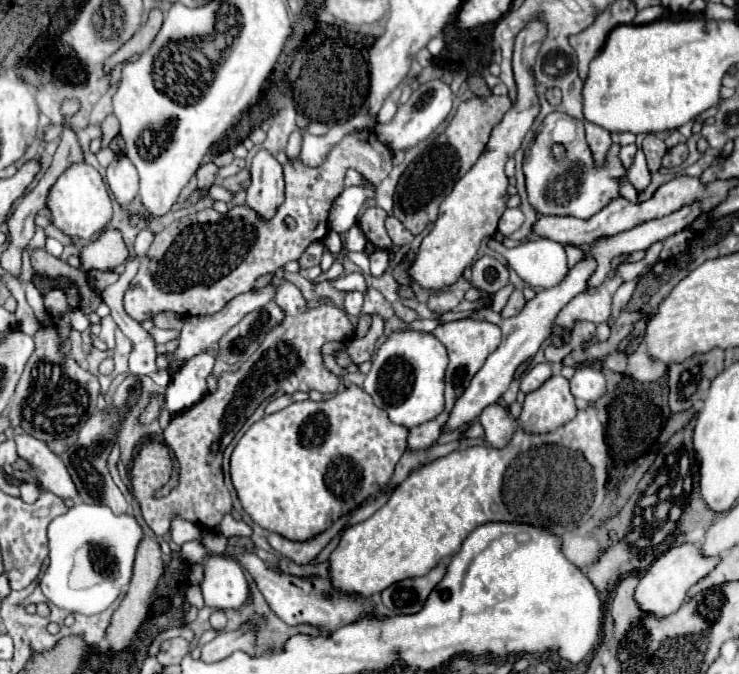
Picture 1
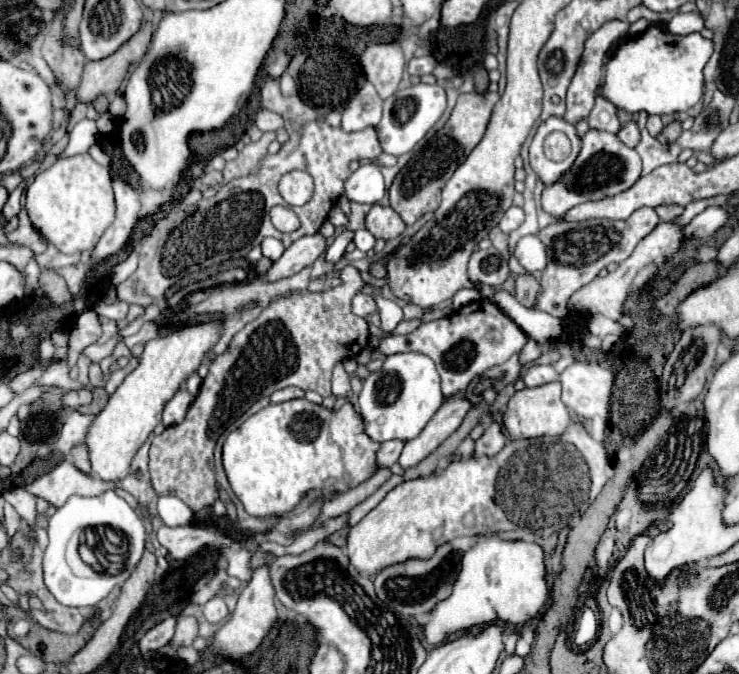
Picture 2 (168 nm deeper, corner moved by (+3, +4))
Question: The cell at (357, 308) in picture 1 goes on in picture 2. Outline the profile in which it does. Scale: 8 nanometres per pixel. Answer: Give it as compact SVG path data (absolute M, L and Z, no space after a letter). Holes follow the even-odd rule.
M357 293L357 295L353 297L353 301L351 301L351 309L353 309L355 315L367 317L367 315L371 315L371 313L377 311L377 305L375 305L375 301L371 299L371 295Z

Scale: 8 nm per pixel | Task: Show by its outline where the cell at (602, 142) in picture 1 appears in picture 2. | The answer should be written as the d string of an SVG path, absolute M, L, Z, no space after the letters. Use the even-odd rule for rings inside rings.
M589 129L583 137L583 149L573 165L573 171L569 171L569 175L563 175L561 183L555 183L553 187L545 187L541 203L547 213L561 219L561 215L565 215L569 207L575 207L585 201L617 195L629 189L639 177L641 177L641 157L637 155L635 149L629 149L625 143L621 143L621 139L615 133Z

